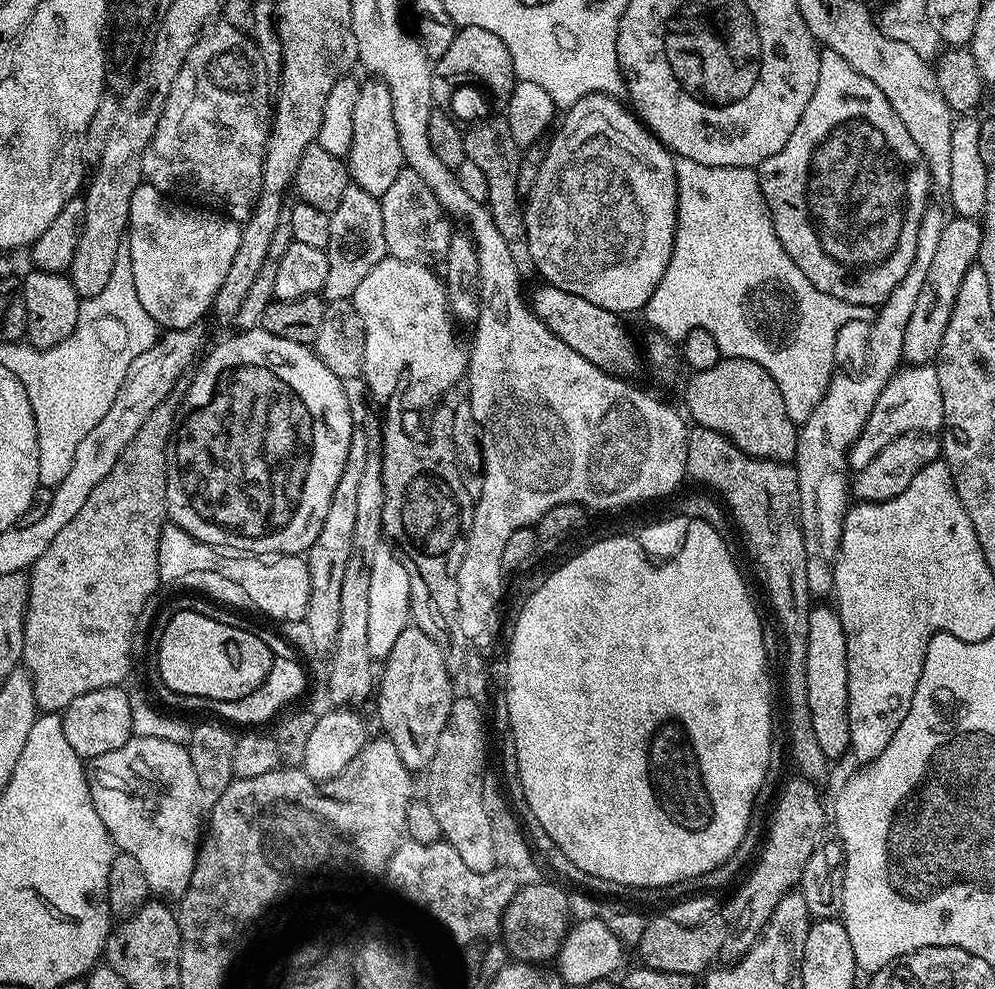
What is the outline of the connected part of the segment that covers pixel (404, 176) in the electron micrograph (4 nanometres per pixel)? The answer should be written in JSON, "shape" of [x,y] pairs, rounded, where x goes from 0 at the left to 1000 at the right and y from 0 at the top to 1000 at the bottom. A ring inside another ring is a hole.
{"shape":[[[407,169],[396,180],[396,185],[381,201],[384,208],[384,231],[387,234],[387,244],[390,258],[401,264],[416,264],[431,266],[443,264],[451,246],[454,244],[456,232],[443,206],[437,200],[435,193],[428,184],[416,175],[412,169]]]}

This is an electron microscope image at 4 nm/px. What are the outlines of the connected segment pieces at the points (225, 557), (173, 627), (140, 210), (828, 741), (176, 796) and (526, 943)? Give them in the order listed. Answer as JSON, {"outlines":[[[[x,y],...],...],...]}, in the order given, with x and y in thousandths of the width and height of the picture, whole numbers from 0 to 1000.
{"outlines":[[[[166,529],[159,544],[159,580],[162,592],[176,588],[180,582],[189,582],[192,578],[214,578],[217,582],[226,582],[237,595],[245,598],[245,603],[261,619],[266,619],[273,627],[305,627],[312,613],[312,576],[305,561],[292,562],[272,558],[266,562],[256,560],[226,560],[213,550],[203,548],[178,530]]],[[[192,617],[178,619],[171,625],[158,657],[158,675],[166,697],[209,708],[247,706],[263,694],[274,666],[271,653],[261,641],[249,635],[229,633]]],[[[143,184],[131,199],[131,220],[127,246],[131,253],[131,269],[135,273],[135,289],[147,317],[155,322],[162,333],[194,332],[213,314],[213,306],[223,293],[223,285],[231,273],[231,264],[239,253],[242,228],[230,218],[205,208],[190,208],[163,195],[155,187]]],[[[821,610],[815,617],[812,624],[814,625],[814,641],[810,645],[810,698],[814,706],[814,726],[818,729],[818,742],[822,745],[822,754],[826,762],[830,762],[833,770],[840,770],[843,764],[852,764],[856,751],[854,750],[854,722],[852,721],[852,666],[850,665],[850,637],[846,637],[846,625],[839,614],[830,612],[831,610]]],[[[134,743],[127,754],[119,754],[119,758],[111,758],[111,762],[87,769],[86,780],[94,819],[98,819],[98,827],[103,827],[103,835],[107,835],[114,853],[143,876],[147,896],[154,907],[180,911],[191,894],[191,884],[195,884],[203,830],[207,825],[207,803],[203,795],[199,795],[199,782],[195,779],[195,770],[191,770],[188,755],[162,746]]],[[[544,890],[540,894],[527,894],[510,911],[506,924],[508,962],[522,974],[548,974],[562,966],[574,935],[573,912],[570,904],[559,894]]]]}

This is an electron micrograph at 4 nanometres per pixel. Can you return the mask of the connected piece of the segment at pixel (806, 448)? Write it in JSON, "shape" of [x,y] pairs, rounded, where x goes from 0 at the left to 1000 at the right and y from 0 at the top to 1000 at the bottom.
{"shape":[[[938,208],[930,210],[923,229],[919,265],[915,265],[911,281],[898,289],[887,307],[879,312],[875,323],[855,324],[846,330],[846,334],[842,334],[838,350],[842,371],[837,375],[830,398],[822,411],[818,411],[814,423],[803,430],[798,472],[802,479],[806,544],[810,548],[810,593],[817,605],[837,602],[840,561],[844,555],[848,522],[854,513],[852,457],[870,431],[878,415],[878,406],[882,406],[886,394],[909,364],[907,342],[911,326],[915,326],[919,305],[923,305],[923,297],[927,297],[927,285],[931,285],[931,277],[939,256],[943,254],[943,241],[947,241],[950,225],[951,218],[945,211]]]}

